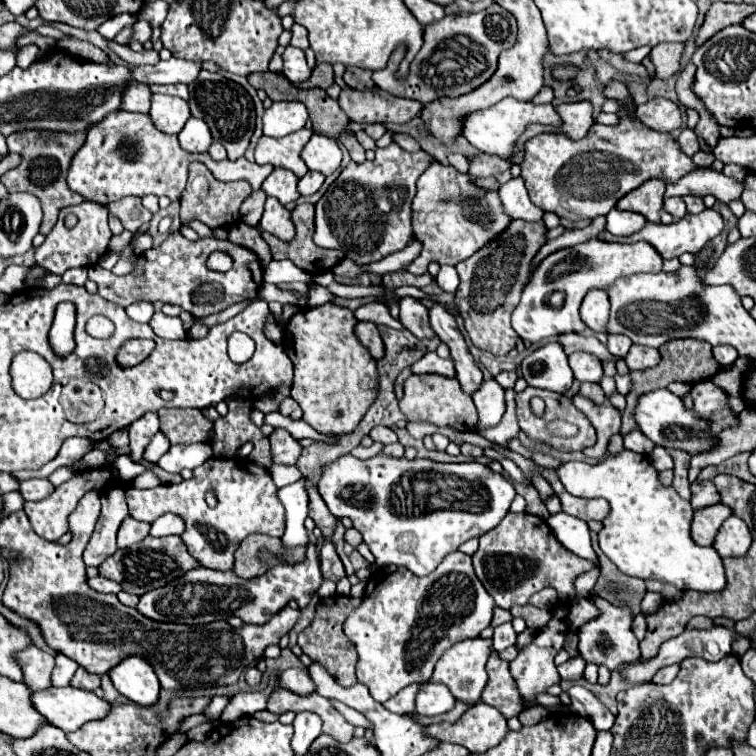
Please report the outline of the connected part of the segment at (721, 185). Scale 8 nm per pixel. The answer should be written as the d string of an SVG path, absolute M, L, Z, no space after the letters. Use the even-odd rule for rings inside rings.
M695 168L687 172L677 182L669 182L665 196L687 196L687 194L699 194L707 196L713 194L721 202L731 202L739 198L743 192L743 184L735 182L733 178L727 178L721 172L715 172L711 168Z

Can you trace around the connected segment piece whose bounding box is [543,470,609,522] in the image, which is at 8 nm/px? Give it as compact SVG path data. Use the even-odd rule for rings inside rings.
M545 470L543 476L549 480L551 488L561 498L561 508L565 514L577 516L585 522L607 518L607 514L609 514L609 502L607 500L603 500L603 498L577 498L577 496L565 492L565 486L561 484L561 480L557 480L553 470Z

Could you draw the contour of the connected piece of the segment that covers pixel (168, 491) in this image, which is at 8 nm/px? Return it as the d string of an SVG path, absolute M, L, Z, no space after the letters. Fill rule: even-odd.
M209 458L193 470L193 478L181 484L159 484L153 490L127 488L129 514L143 522L153 522L165 512L183 516L185 532L181 534L189 552L213 570L229 570L233 566L233 552L249 534L269 534L281 538L285 530L285 510L277 500L277 486L267 468L253 464L249 458ZM207 490L217 492L219 504L209 508L205 502Z

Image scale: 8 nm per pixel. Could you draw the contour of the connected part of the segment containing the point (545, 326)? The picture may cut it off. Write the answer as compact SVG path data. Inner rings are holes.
M591 238L587 242L575 244L571 248L561 248L547 258L543 258L533 270L531 282L525 286L519 306L513 312L513 328L523 340L541 342L543 338L583 332L587 326L579 318L579 306L583 296L593 288L609 288L615 280L639 274L639 272L661 272L663 258L649 242L617 244ZM555 294L561 302L555 300Z

